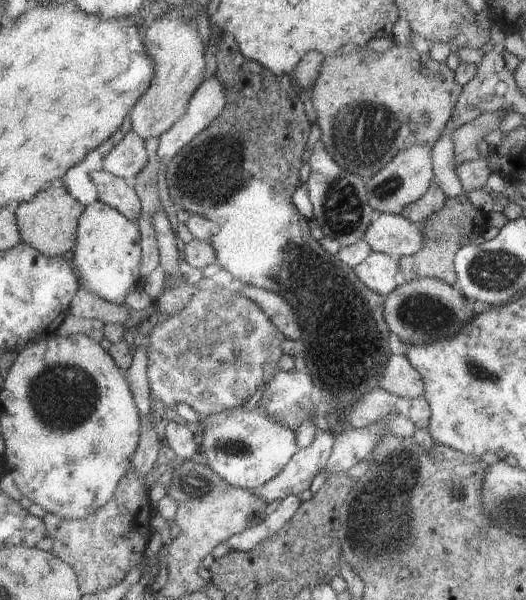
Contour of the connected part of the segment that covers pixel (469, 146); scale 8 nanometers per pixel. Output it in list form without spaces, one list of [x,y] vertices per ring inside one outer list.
[[[496,111],[495,113],[483,114],[474,122],[461,126],[452,132],[457,168],[468,161],[477,161],[481,158],[480,152],[478,152],[478,144],[488,136],[489,132],[498,130],[503,112]]]

